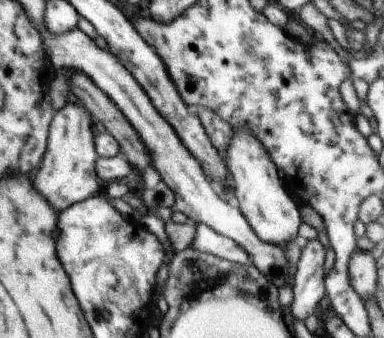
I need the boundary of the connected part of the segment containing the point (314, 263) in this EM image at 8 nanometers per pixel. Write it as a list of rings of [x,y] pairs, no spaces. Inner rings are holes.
[[[318,239],[307,240],[301,250],[292,274],[293,299],[288,306],[291,320],[303,321],[317,305],[324,303],[324,253]]]

